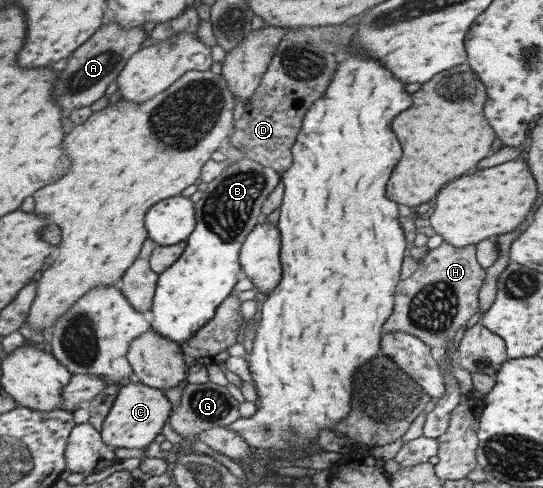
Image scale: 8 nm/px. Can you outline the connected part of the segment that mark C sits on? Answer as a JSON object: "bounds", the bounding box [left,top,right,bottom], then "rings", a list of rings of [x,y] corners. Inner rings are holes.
{"bounds":[101,384,171,449],"rings":[[[127,384],[119,388],[107,418],[102,423],[101,437],[112,448],[126,447],[141,449],[147,447],[171,415],[171,401],[162,389],[152,388],[143,384]]]}

